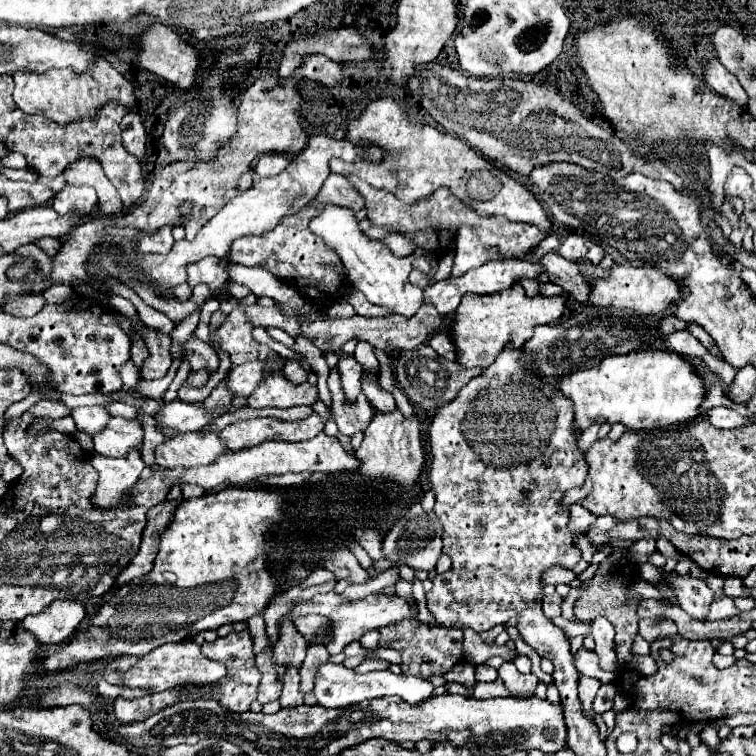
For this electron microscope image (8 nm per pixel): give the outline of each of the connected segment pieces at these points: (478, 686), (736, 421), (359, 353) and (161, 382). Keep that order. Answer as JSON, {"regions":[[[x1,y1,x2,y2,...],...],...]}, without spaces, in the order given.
{"regions":[[[501,680,495,682,476,682,473,687,474,698,480,700,489,700,489,698,497,698,497,696,509,696,509,692,505,690]],[[713,408,707,414,707,420,715,424,717,428,739,428,751,423,751,419,745,416,739,416,735,410,729,408]],[[360,340,353,355,355,360,361,364,363,370,373,374,377,378,377,382,379,382,379,360,375,356,375,348,371,344]],[[182,360,173,361,165,378,159,378,159,380,141,380,133,390,139,390,147,398,161,400,163,398,163,392,169,388,169,384,174,379,181,362]]]}

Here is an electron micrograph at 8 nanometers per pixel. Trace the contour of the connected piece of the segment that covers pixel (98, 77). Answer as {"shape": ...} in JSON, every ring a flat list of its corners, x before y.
{"shape":[[99,56,93,58,93,64,83,74,75,74,75,70,71,68,65,68,65,70,51,68,43,74,19,70,13,74,13,80,15,80,13,100,23,112,43,114,59,124,73,122,79,118,89,118,95,114,99,106,107,104,109,100,117,100,127,108,133,108,137,104,131,80,127,80,121,72,113,68,113,64,109,64,105,58,99,58]]}

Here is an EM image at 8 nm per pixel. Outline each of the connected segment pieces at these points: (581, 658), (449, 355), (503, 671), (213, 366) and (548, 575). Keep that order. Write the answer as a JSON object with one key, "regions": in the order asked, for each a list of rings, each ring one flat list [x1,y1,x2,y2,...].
{"regions":[[[581,646,575,654,573,654,573,662,577,666,577,670,585,676,593,676,597,678,599,682,615,682,617,680,617,674,615,672,605,672,599,668,599,658,595,652,587,650,585,646]],[[443,332,433,334,433,336,427,340,427,344,429,344,439,356,443,356,443,358,447,358,447,360,455,360,455,358,457,358,451,338,449,338,447,334,443,334]],[[503,662,503,666,497,672,499,672,501,680,505,682,505,686,513,698,535,696,535,688,537,688,535,674,521,674,513,662]],[[191,336,185,344,185,358,191,362,191,370,211,370,209,376,213,376,219,368,219,356,213,350,213,346,201,342,199,338]],[[560,565,553,566,553,568,549,568,543,574,543,582,545,584,569,584,571,583,577,575,572,570,566,570]]]}

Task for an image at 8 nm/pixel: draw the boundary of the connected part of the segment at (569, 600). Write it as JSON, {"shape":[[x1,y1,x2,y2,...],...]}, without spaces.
{"shape":[[582,587,579,588,571,588,568,597,563,601,561,606,561,615,565,619,571,622,585,622,588,624,592,624,592,621,581,621,579,620,573,613,574,603,578,598,578,594,582,591]]}

